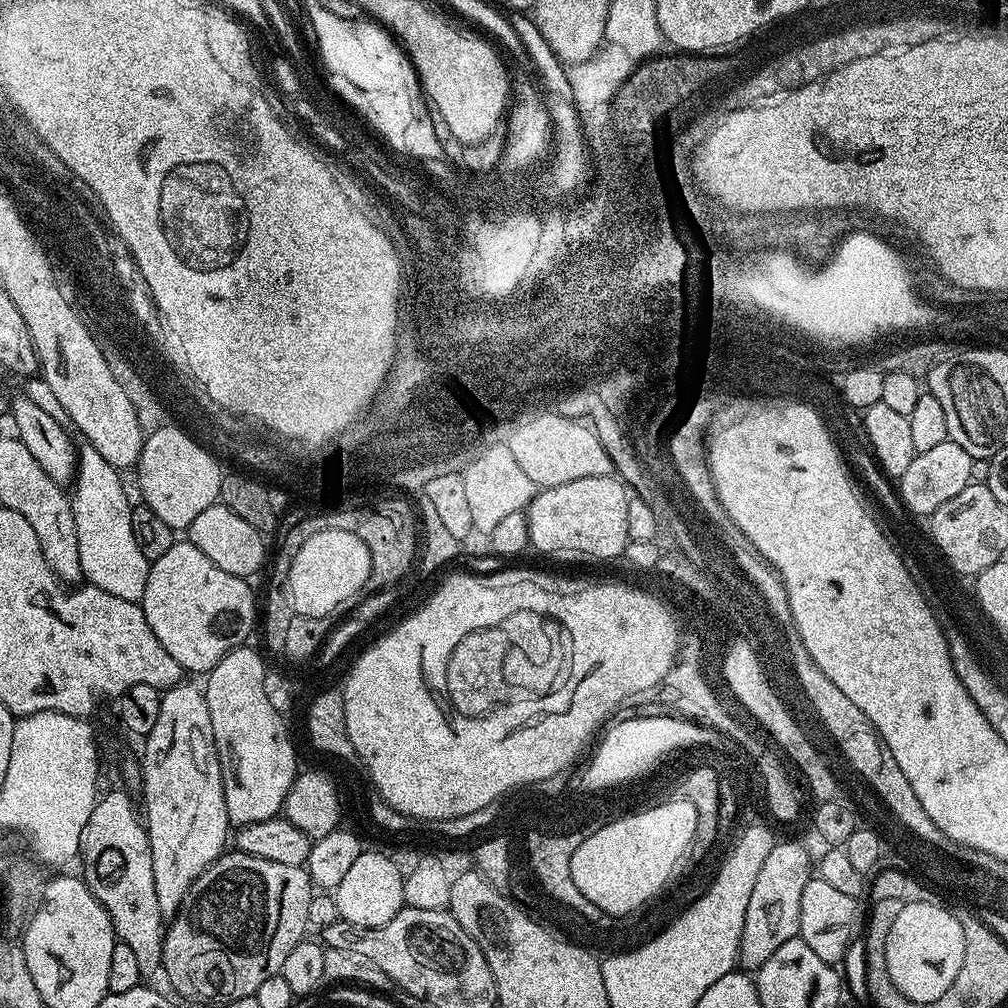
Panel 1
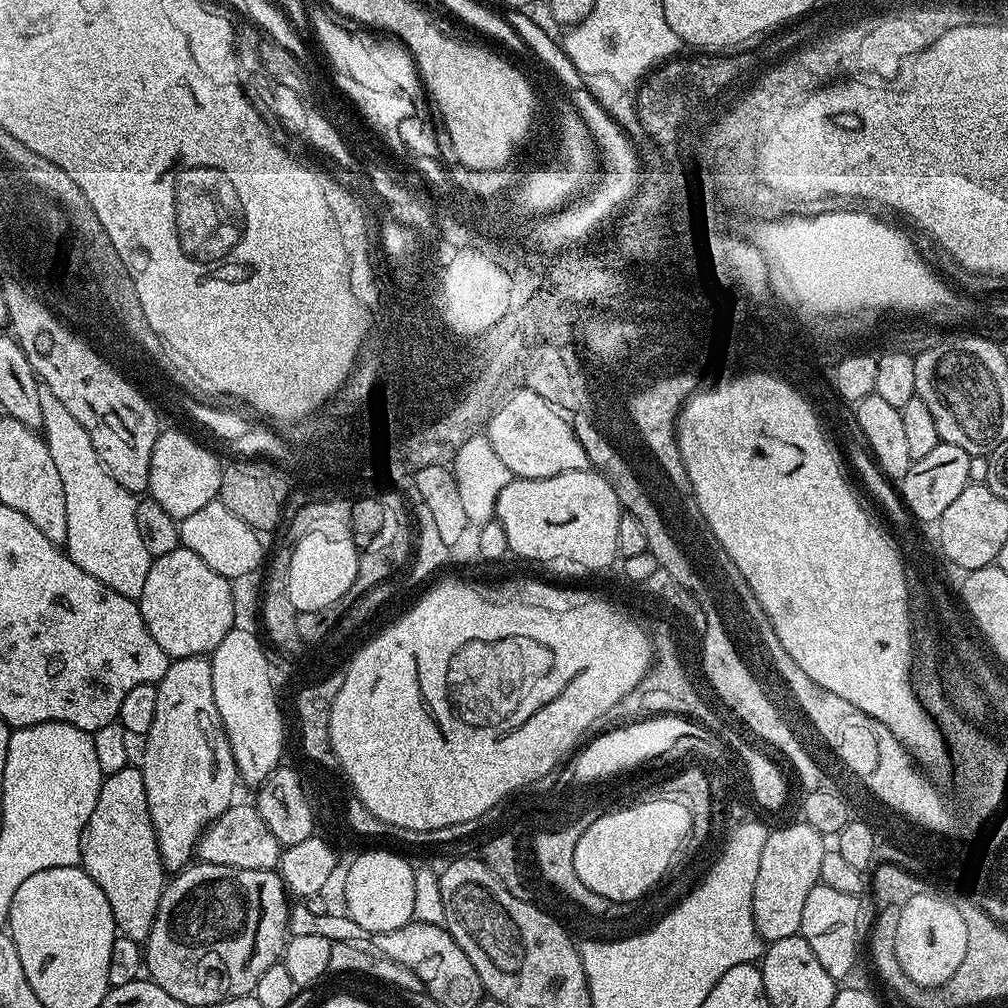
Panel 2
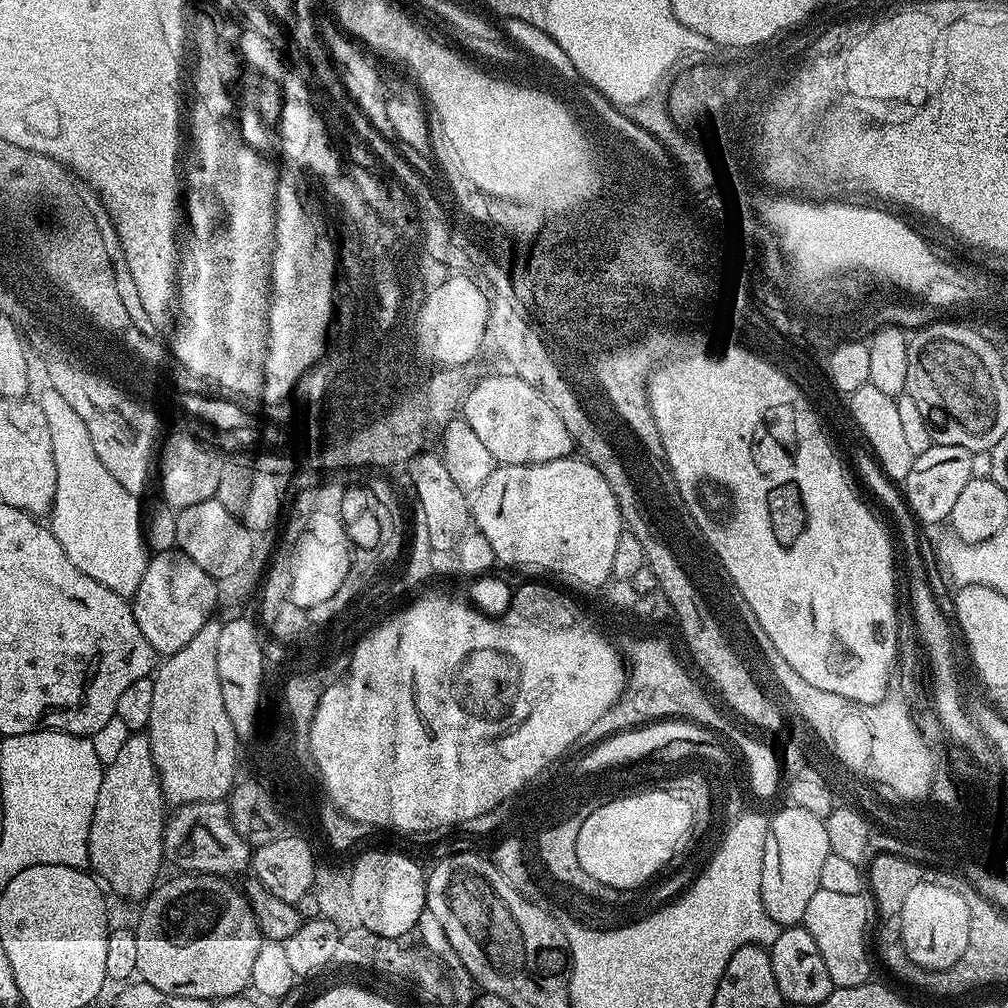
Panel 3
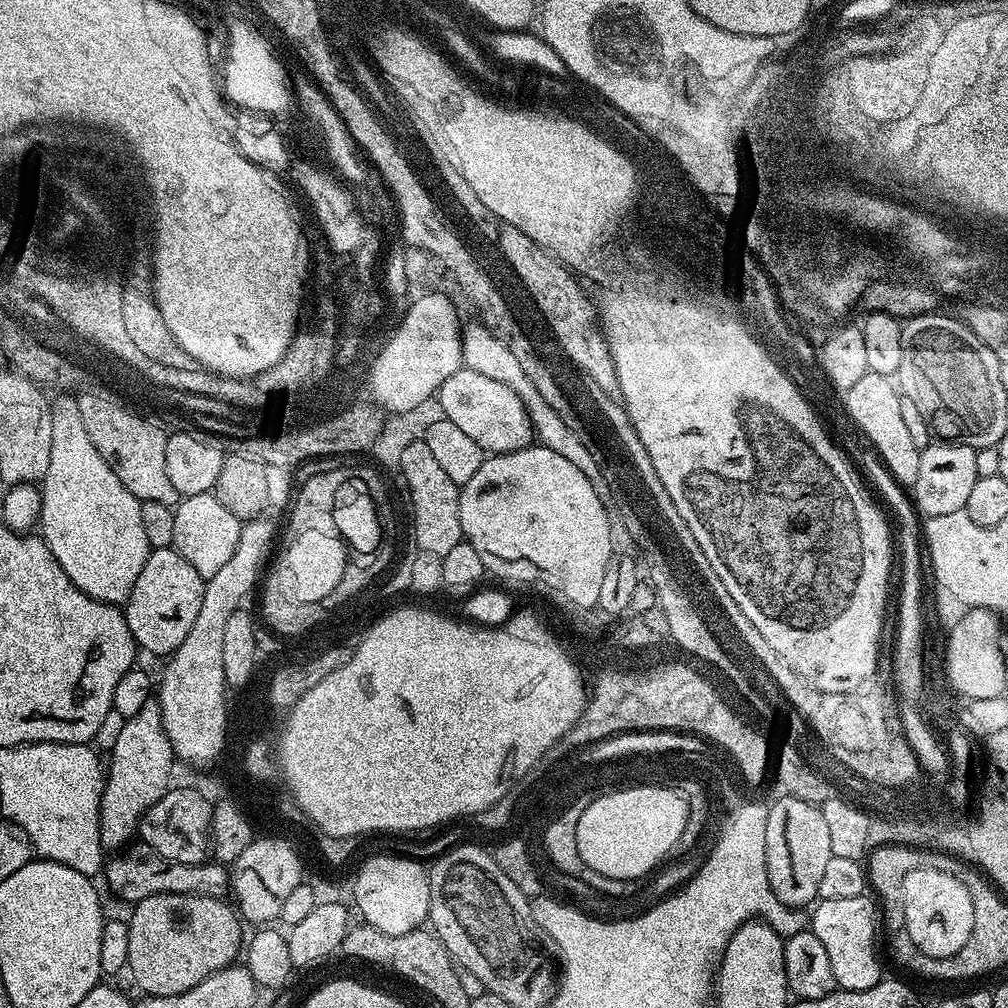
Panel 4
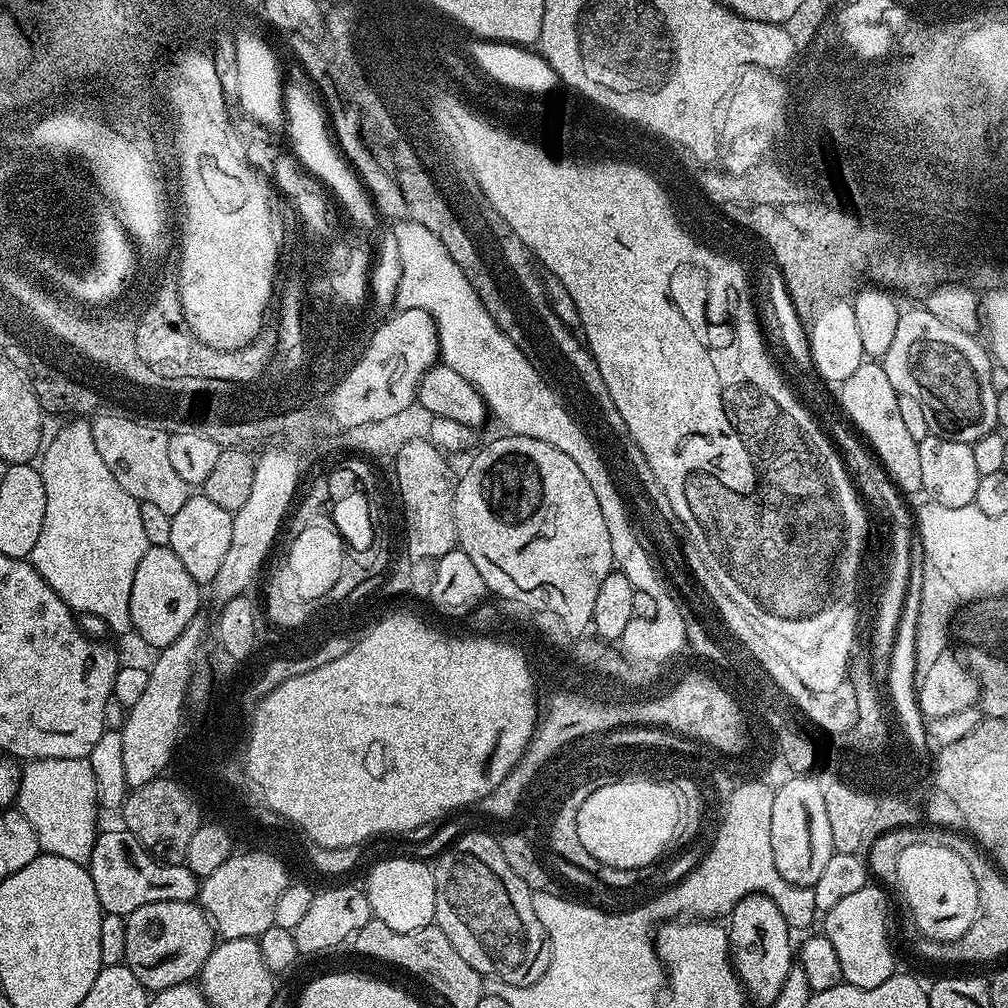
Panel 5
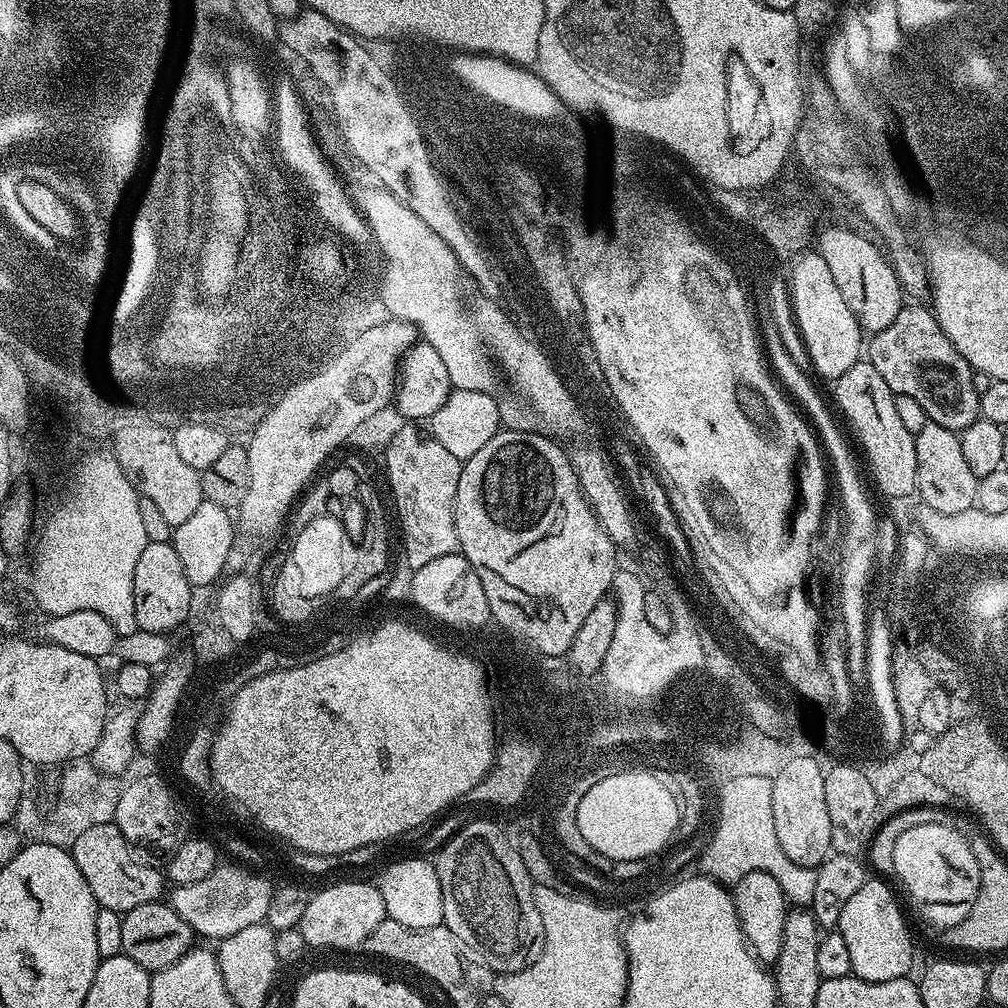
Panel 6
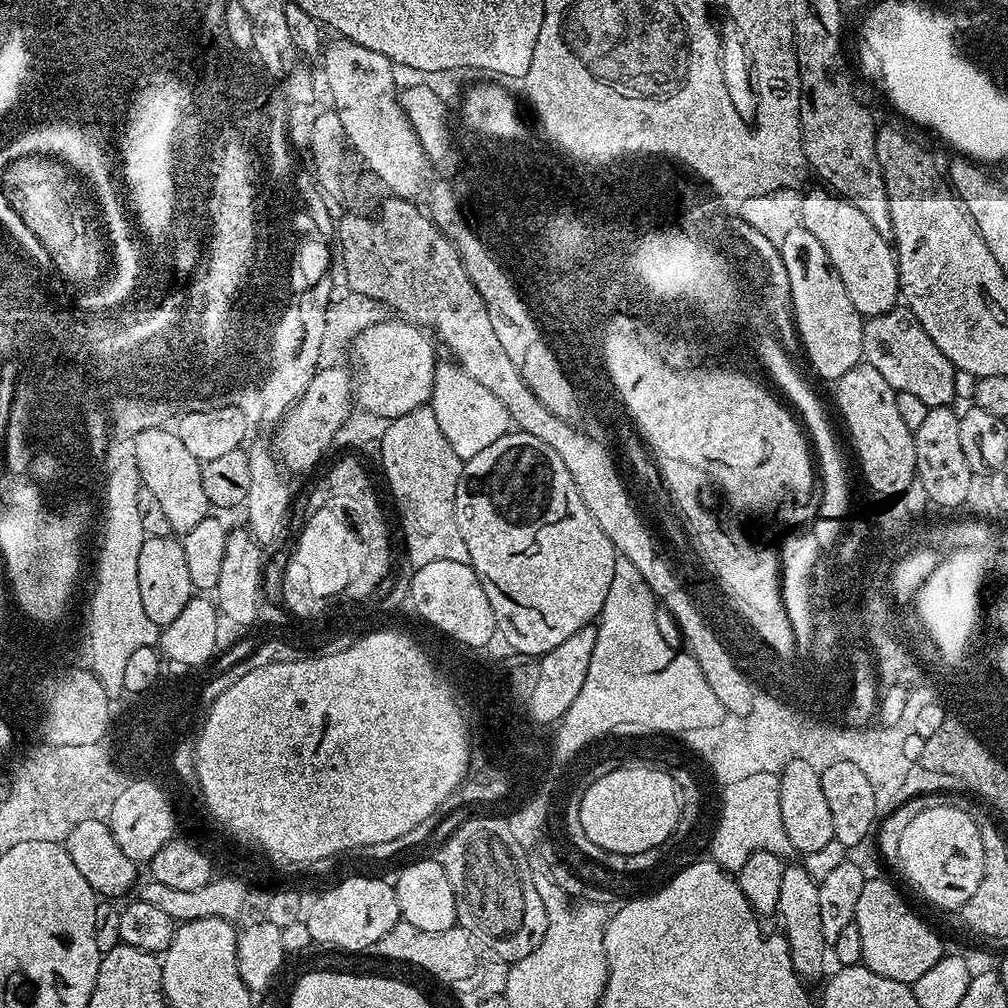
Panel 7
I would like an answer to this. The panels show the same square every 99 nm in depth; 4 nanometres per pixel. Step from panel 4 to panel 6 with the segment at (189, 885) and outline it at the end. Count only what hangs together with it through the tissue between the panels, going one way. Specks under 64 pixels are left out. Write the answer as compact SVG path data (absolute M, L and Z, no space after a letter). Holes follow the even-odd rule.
M114 822L87 828L76 839L70 851L100 908L123 914L137 906L157 903L161 899L160 894L166 885L165 875L130 854L131 847Z

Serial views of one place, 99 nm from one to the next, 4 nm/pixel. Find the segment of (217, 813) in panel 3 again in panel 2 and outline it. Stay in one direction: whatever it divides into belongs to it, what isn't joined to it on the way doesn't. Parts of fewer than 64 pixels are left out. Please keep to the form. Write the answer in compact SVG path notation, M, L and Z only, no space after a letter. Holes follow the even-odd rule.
M233 803L223 814L209 824L200 843L196 845L195 855L205 864L234 866L238 870L272 870L279 865L282 846L274 834L262 822L260 813L251 803Z

